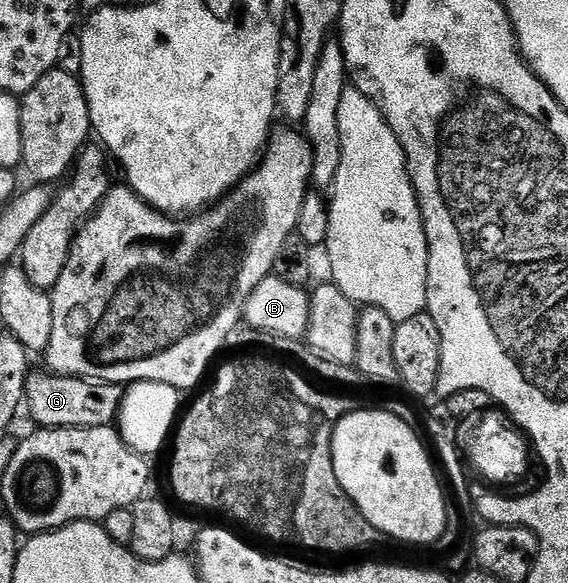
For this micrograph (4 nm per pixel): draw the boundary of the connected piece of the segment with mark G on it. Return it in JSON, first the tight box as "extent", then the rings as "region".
{"extent":[25,371,123,429],"region":[[[49,371],[31,372],[26,379],[25,408],[30,408],[30,417],[35,426],[44,429],[87,429],[88,427],[113,426],[118,420],[118,409],[122,405],[123,386],[107,381],[87,381],[85,377],[60,377]]]}

